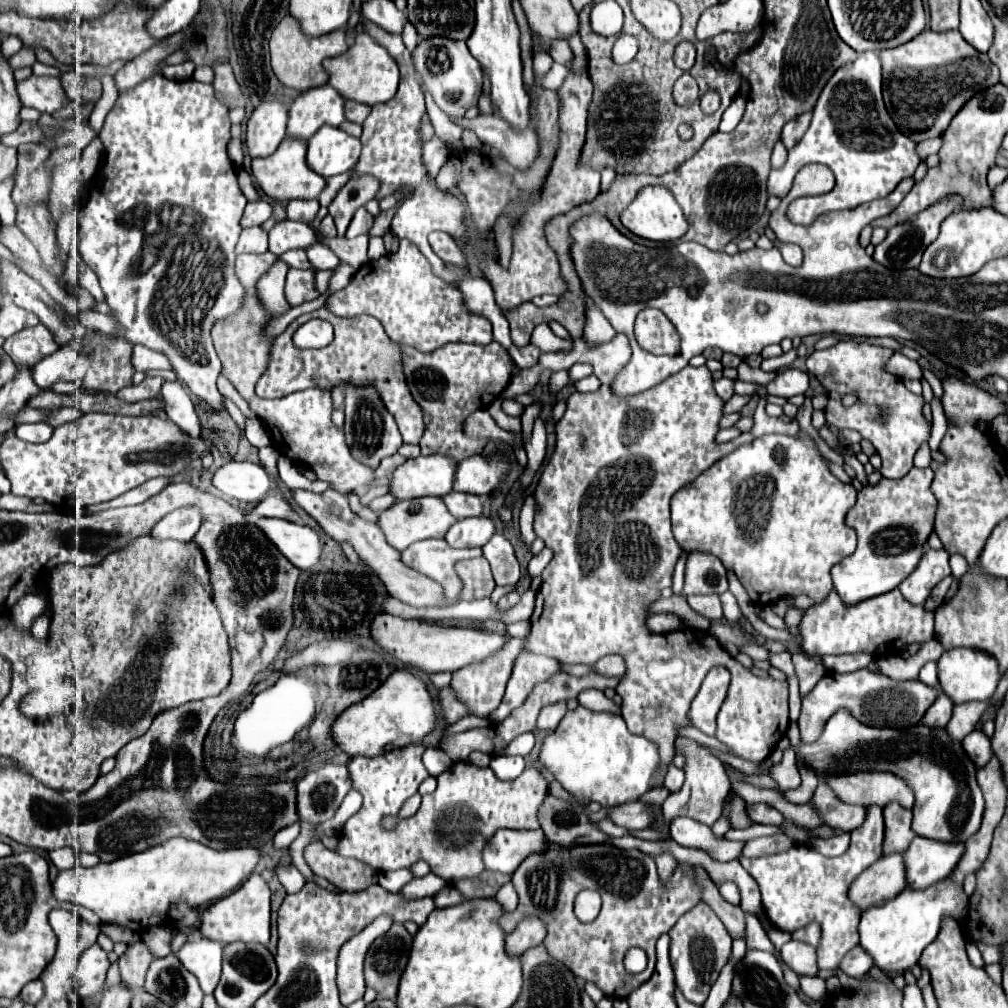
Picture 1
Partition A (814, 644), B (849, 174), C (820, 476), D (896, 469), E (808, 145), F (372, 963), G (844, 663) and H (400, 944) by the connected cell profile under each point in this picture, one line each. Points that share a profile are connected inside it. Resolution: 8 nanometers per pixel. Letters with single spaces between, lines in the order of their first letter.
A
B E
C
D
F H
G

